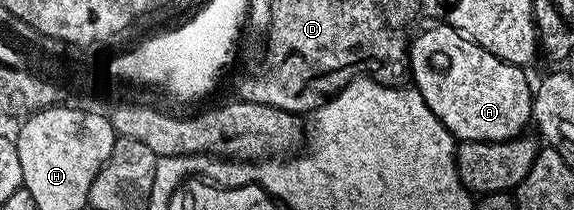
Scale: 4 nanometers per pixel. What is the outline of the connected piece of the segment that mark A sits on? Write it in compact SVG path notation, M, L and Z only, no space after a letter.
M447 23L436 25L425 33L411 38L408 50L408 67L411 84L422 95L426 107L461 142L466 141L511 141L529 128L532 121L533 86L528 86L528 77L523 68L509 61L498 59L481 45L476 45L468 37Z

